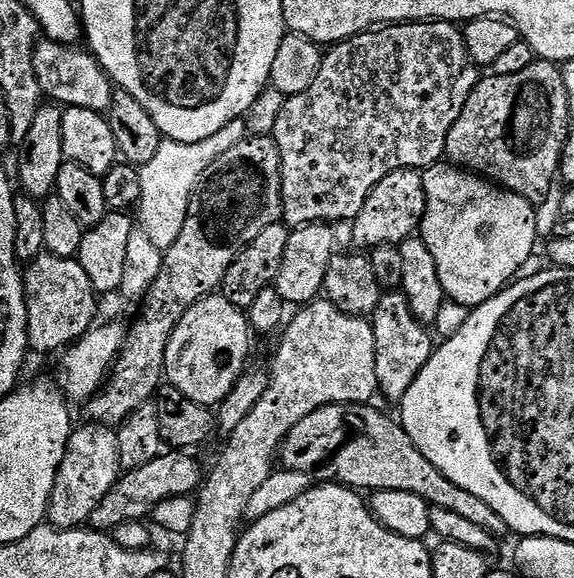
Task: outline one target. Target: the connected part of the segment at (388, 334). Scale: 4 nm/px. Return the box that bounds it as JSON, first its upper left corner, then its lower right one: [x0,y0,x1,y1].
[369,290,433,401]

